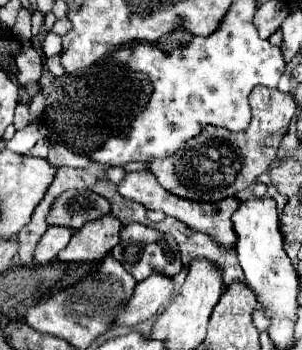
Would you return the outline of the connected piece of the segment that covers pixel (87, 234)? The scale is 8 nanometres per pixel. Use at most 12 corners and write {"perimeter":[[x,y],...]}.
{"perimeter":[[113,215],[75,231],[63,263],[99,261],[119,243]]}

